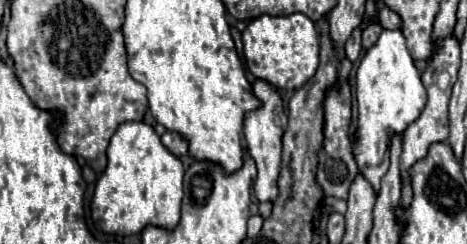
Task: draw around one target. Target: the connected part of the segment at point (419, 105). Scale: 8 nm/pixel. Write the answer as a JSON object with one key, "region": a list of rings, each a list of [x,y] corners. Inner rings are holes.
{"region":[[[382,30],[376,44],[372,44],[364,52],[358,72],[356,72],[356,100],[358,100],[358,142],[354,142],[354,156],[356,156],[358,168],[362,170],[362,174],[372,182],[374,190],[378,190],[380,178],[388,170],[388,158],[390,158],[388,148],[390,148],[392,134],[402,134],[408,128],[408,124],[412,124],[412,120],[416,120],[416,116],[420,116],[420,110],[424,108],[424,100],[426,100],[426,88],[420,80],[420,72],[418,72],[414,60],[408,52],[402,30]]]}

